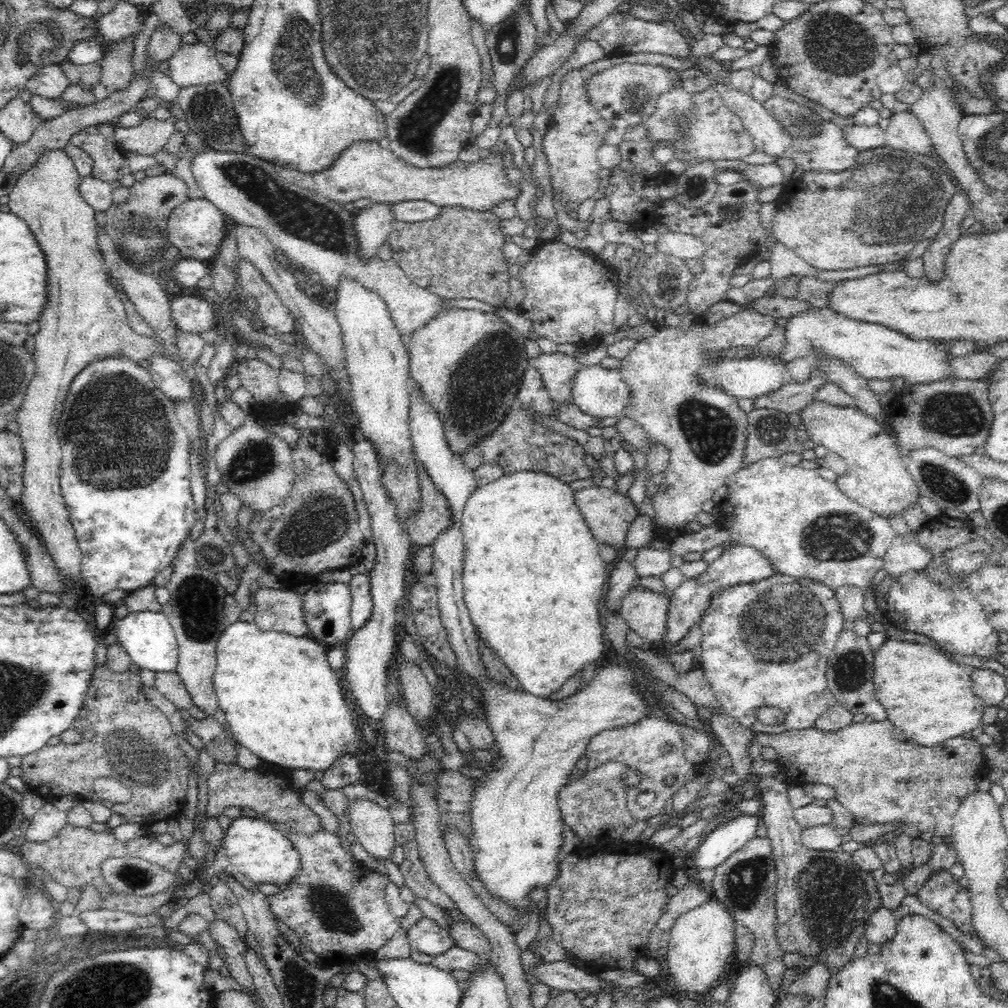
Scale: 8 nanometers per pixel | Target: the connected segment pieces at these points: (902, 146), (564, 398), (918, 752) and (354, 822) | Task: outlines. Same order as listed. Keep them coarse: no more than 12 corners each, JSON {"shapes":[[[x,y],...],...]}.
{"shapes":[[[912,112],[889,118],[885,141],[892,148],[930,155],[926,129]],[[542,353],[529,362],[556,404],[572,403],[576,355]],[[887,718],[757,732],[793,783],[824,784],[856,824],[950,838],[974,738],[931,747]],[[368,800],[347,804],[352,836],[370,858],[391,861],[390,812]]]}

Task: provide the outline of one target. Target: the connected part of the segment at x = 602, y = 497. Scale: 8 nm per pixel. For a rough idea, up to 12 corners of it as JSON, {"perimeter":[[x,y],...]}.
{"perimeter":[[593,485],[574,500],[596,542],[623,554],[640,515],[626,494]]}

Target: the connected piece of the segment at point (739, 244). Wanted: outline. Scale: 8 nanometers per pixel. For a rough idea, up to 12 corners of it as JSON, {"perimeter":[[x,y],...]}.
{"perimeter":[[719,185],[714,200],[657,204],[658,222],[708,246],[685,309],[726,301],[737,268],[776,238],[762,227],[760,188]]}

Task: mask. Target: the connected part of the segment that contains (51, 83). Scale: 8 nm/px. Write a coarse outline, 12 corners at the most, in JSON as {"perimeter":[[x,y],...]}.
{"perimeter":[[59,65],[39,68],[25,89],[58,99],[70,79]]}

